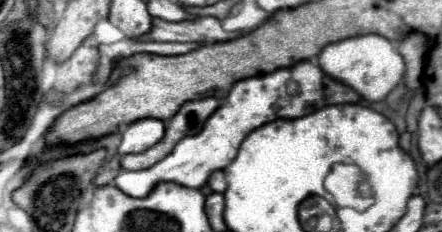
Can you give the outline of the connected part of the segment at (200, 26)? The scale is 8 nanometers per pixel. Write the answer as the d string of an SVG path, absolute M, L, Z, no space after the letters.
M153 18L151 30L139 40L151 42L199 42L199 44L213 44L237 38L245 32L225 32L217 18L195 18L195 20L181 20L181 22L167 22L161 18Z

